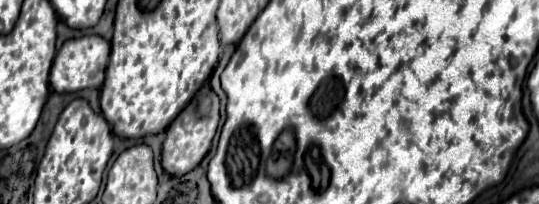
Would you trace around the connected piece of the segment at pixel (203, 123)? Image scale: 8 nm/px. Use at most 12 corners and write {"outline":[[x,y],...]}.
{"outline":[[204,85],[166,131],[162,167],[186,175],[210,151],[218,95]]}

